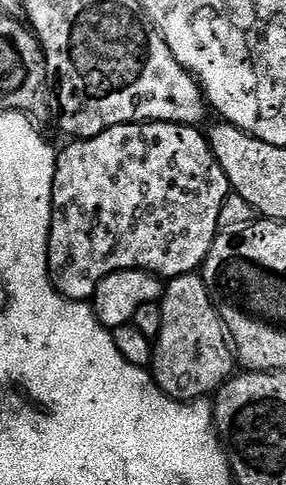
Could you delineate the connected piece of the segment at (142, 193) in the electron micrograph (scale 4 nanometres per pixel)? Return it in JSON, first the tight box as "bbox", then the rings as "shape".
{"bbox":[48,122,230,302],"shape":[[[137,122],[135,124],[119,124],[113,128],[107,128],[102,134],[92,136],[89,140],[77,139],[76,144],[69,146],[65,152],[59,153],[56,161],[56,173],[54,174],[54,186],[52,187],[52,229],[48,235],[48,277],[52,279],[52,286],[55,291],[59,292],[65,300],[83,300],[85,302],[91,301],[96,295],[96,288],[99,283],[108,275],[112,275],[118,271],[134,271],[140,269],[143,272],[153,273],[160,278],[175,278],[178,276],[186,276],[195,273],[197,269],[203,265],[204,259],[210,254],[212,244],[215,242],[218,233],[221,231],[219,226],[219,215],[222,213],[222,206],[226,202],[229,193],[230,185],[226,174],[222,170],[222,166],[216,161],[216,156],[212,153],[212,146],[208,143],[207,135],[196,126],[189,126],[187,124],[165,124],[163,122]]]}

